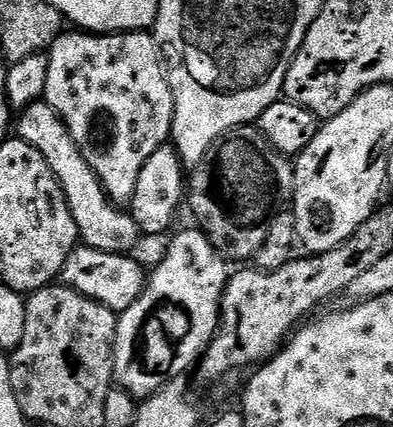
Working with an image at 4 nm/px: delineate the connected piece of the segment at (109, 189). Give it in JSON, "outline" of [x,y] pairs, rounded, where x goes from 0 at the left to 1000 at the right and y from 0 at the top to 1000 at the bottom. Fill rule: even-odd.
{"outline":[[[178,68],[130,105],[122,131],[112,239],[132,246],[132,255],[142,255],[148,272],[168,288],[183,330],[209,347],[214,377],[260,429],[270,464],[295,482],[318,487],[336,471],[336,452],[346,452],[346,415],[356,415],[366,377],[377,377],[377,368],[387,368],[387,358],[397,358],[397,349],[415,344],[435,323],[443,230],[399,91],[372,73],[221,77],[206,68]],[[257,279],[280,286],[280,328],[262,344],[249,344],[239,314]]]}

